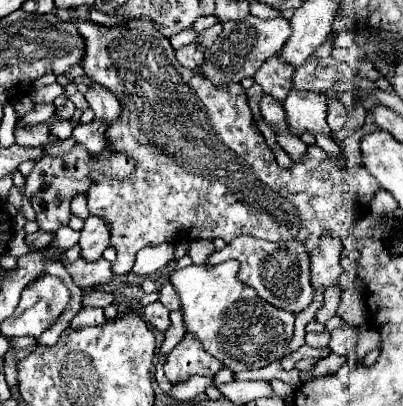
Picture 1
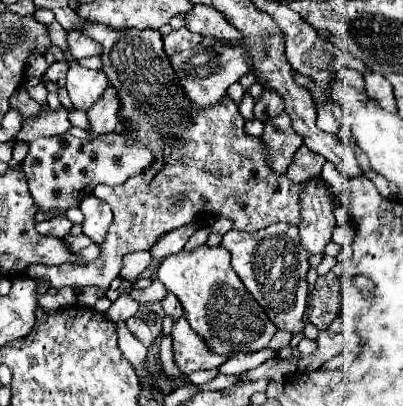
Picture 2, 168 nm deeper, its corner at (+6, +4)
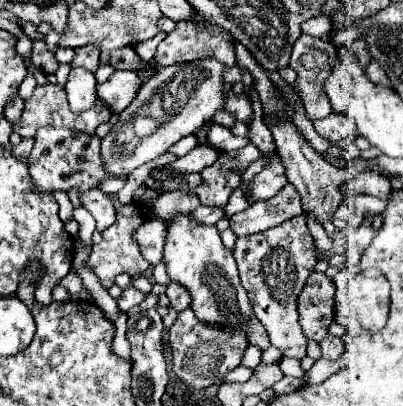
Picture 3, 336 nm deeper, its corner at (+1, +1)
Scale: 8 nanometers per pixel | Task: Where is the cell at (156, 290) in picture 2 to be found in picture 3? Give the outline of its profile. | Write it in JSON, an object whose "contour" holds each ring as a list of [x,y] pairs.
{"contour":[[[127,287],[127,289],[123,291],[123,295],[117,299],[117,305],[119,305],[119,309],[125,313],[125,311],[129,311],[131,307],[139,305],[145,297],[147,297],[145,293],[141,293],[141,291],[133,289],[133,287]]]}

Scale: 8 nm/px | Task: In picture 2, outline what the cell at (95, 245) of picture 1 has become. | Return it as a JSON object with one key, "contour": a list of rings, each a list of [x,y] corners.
{"contour":[[[86,196],[86,200],[82,200],[82,204],[78,206],[84,214],[84,234],[88,238],[92,238],[96,244],[100,244],[106,236],[106,230],[112,222],[112,210],[106,202],[98,200],[96,196]]]}

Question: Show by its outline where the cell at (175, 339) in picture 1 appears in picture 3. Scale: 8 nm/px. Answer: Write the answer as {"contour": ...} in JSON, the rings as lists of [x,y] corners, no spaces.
{"contour":[[[169,283],[169,285],[167,285],[167,297],[169,297],[171,307],[173,307],[175,311],[183,311],[183,309],[187,309],[189,303],[191,303],[191,297],[189,297],[187,289],[185,289],[185,287],[179,287],[177,283]]]}

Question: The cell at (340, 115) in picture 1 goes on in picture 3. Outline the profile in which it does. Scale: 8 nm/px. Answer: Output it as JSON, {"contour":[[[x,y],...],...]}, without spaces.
{"contour":[[[331,113],[325,119],[313,121],[313,127],[327,141],[341,141],[355,131],[355,123],[351,123],[351,117],[339,113]]]}

